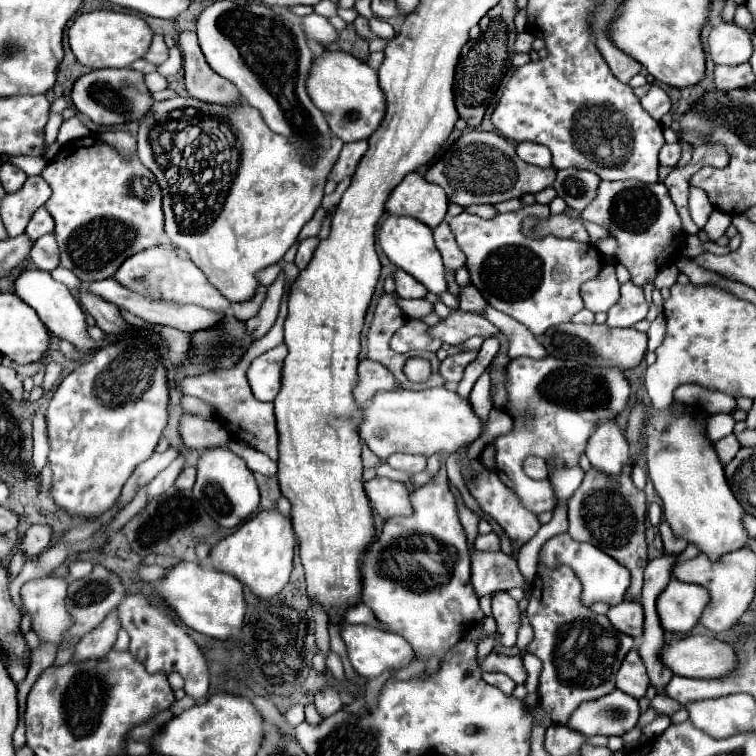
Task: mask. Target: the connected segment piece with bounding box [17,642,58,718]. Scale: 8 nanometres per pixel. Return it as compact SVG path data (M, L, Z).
M41 642L39 649L32 652L31 663L26 678L17 685L19 718L23 717L26 709L27 696L44 669L50 667L56 658L58 647L54 644Z

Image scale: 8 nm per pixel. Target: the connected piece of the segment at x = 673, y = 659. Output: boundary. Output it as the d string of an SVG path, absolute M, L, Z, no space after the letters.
M690 635L680 641L670 641L666 651L662 651L662 661L682 677L696 677L696 679L720 679L730 675L738 667L738 657L734 647L722 639L706 637L706 635Z

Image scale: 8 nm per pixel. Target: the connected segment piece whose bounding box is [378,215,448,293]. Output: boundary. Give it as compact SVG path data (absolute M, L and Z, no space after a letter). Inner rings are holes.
M388 215L378 229L378 241L382 251L386 253L386 257L400 269L404 269L406 273L410 273L416 281L420 281L428 291L432 293L444 293L448 291L446 287L446 279L444 279L444 265L442 265L442 257L440 251L434 245L432 239L432 229L418 223L416 219L410 217L394 217Z

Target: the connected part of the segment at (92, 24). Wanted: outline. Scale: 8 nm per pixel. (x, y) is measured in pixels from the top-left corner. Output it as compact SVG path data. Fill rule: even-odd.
M116 11L84 13L68 29L70 47L76 59L90 69L130 67L136 59L142 59L146 55L152 43L152 37L154 37L154 31L148 27L148 23L142 17L128 15L128 13L116 13Z

